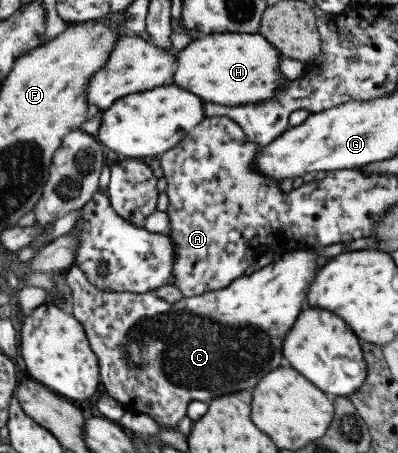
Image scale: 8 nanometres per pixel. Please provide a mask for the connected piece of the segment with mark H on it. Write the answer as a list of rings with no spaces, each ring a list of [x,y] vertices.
[[[258,33],[196,35],[175,56],[172,82],[176,88],[186,88],[202,100],[220,106],[234,107],[272,99],[287,82],[286,75],[278,72],[278,62],[284,59]]]

